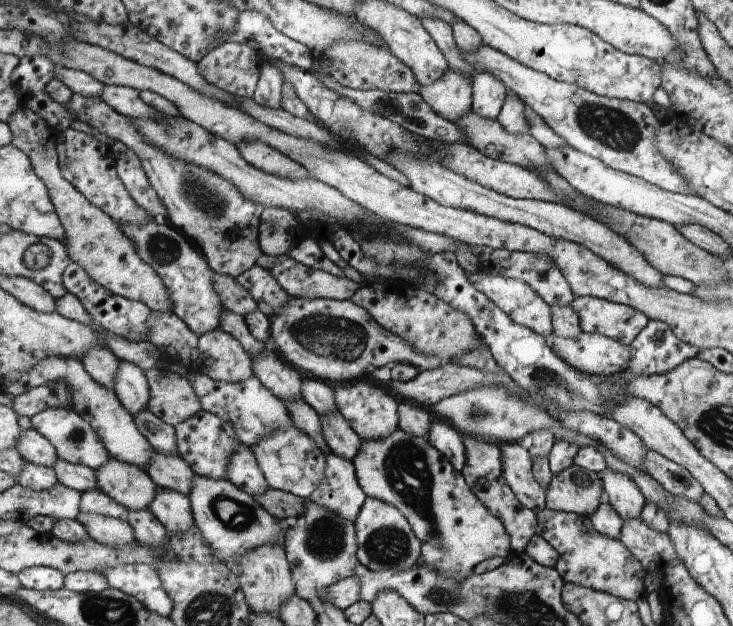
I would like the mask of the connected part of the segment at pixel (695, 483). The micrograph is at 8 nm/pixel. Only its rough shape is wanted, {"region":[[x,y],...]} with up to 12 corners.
{"region":[[651,450],[647,472],[670,493],[696,503],[706,492],[683,465]]}

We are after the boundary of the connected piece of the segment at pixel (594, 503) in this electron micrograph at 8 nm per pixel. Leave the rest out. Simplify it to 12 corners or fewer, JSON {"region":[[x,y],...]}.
{"region":[[575,462],[554,475],[547,507],[590,517],[601,476]]}

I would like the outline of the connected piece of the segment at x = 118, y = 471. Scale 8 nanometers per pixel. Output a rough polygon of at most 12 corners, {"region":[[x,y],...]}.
{"region":[[111,457],[98,486],[130,511],[150,508],[158,487],[141,468]]}

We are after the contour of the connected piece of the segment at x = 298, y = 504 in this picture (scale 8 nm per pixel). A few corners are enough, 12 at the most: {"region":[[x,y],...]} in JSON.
{"region":[[269,487],[254,496],[275,518],[298,518],[302,497]]}

